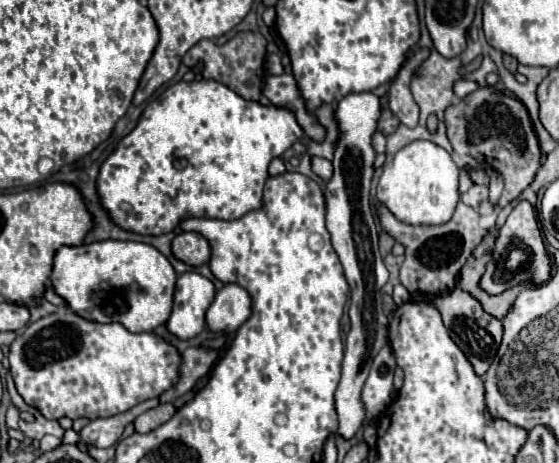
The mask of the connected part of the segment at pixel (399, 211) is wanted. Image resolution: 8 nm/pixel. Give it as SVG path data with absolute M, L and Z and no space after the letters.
M427 140L411 142L383 168L377 184L377 198L405 224L439 226L449 222L459 204L459 168L445 148Z

